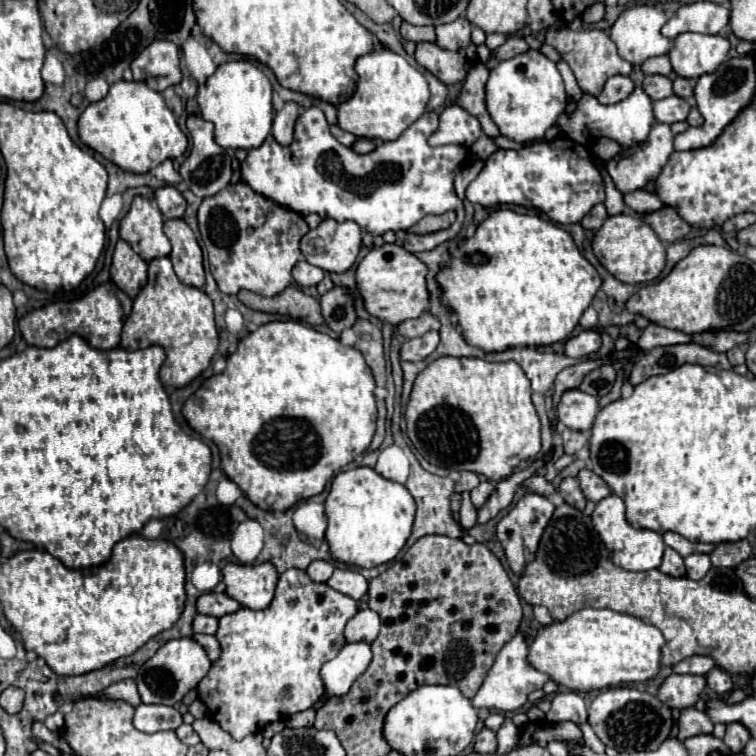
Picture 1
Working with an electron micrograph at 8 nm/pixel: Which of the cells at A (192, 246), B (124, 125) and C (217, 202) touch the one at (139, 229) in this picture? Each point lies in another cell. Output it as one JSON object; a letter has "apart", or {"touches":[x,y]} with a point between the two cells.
{"A":{"touches":[167,237]},"B":"apart","C":"apart"}

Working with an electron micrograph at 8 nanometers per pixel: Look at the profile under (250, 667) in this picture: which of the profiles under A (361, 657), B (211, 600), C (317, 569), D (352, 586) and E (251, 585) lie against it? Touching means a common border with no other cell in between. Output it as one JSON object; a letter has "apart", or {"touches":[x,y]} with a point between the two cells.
{"A":{"touches":[321,668]},"B":{"touches":[230,613]},"C":{"touches":[313,579]},"D":{"touches":[341,592]},"E":{"touches":[271,600]}}

